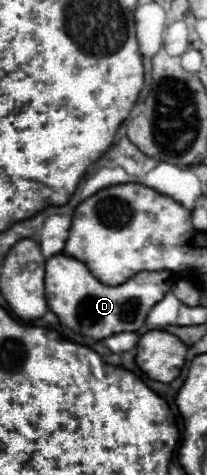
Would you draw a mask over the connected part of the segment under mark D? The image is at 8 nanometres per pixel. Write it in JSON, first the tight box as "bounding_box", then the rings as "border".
{"bounding_box":[46,254,174,340],"border":[[[56,254],[46,260],[46,302],[48,308],[58,316],[60,324],[94,340],[104,340],[118,332],[138,332],[144,326],[144,320],[150,308],[164,298],[172,288],[174,274],[168,270],[158,272],[140,272],[128,278],[124,284],[108,286],[96,280],[84,262]]]}

